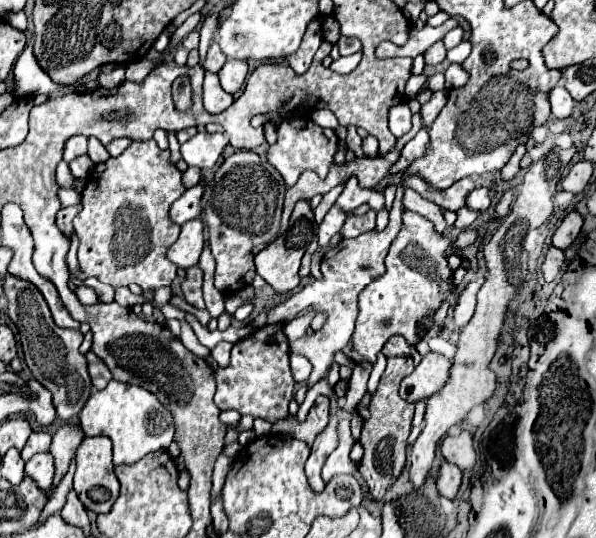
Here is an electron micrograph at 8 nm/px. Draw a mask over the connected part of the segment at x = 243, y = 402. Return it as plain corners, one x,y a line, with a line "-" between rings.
268,324
256,329
250,337
234,345
230,365
226,369
218,367
214,371
218,383
214,401
222,411
236,409
240,415
250,413
252,417
262,417
270,423
288,415
288,403
294,397
294,379
288,367
290,351
283,327
284,324

